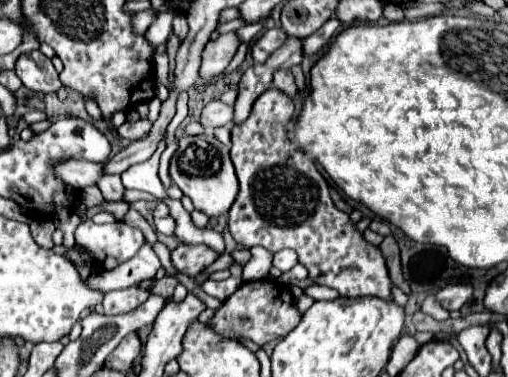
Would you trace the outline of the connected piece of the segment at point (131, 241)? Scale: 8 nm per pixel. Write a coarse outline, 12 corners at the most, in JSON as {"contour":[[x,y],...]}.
{"contour":[[89,219],[74,237],[105,269],[129,261],[143,245],[141,229]]}

